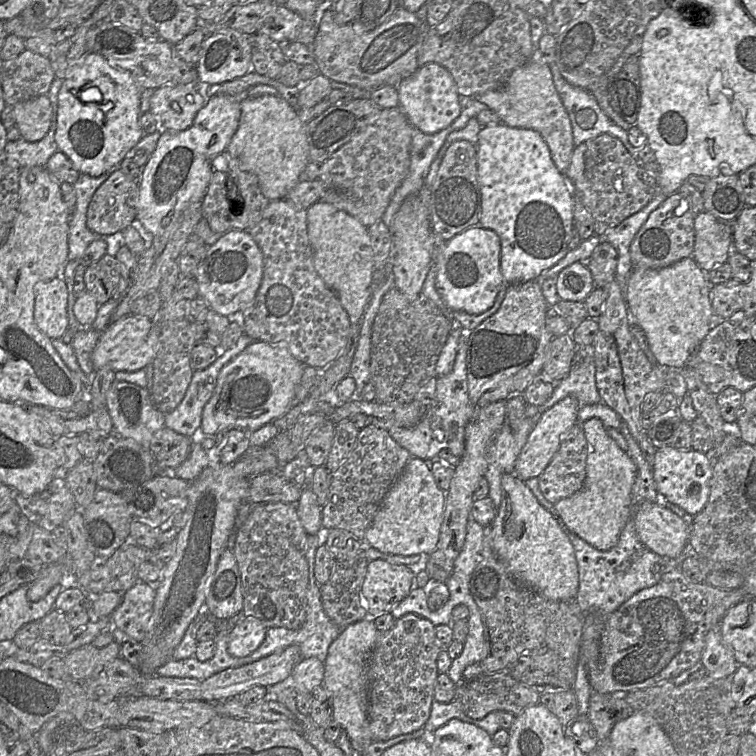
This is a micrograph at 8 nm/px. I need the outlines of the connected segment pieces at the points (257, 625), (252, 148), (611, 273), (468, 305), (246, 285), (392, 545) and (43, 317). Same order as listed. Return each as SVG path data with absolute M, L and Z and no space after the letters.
M245 617L229 633L228 653L243 658L254 652L264 641L267 628L255 617Z
M280 95L247 97L242 100L239 126L227 151L239 160L243 170L251 172L257 177L261 192L269 201L285 199L299 182L300 174L310 161L305 124L298 116L298 109L294 109Z
M600 242L587 261L595 287L605 287L615 280L618 254L609 242Z
M480 224L469 227L446 241L437 263L436 288L449 310L479 315L491 308L498 292L506 284L500 270L501 241L493 230Z
M246 230L224 233L211 246L198 265L195 280L201 297L216 313L228 316L249 307L259 289L264 271L264 257L258 244Z
M411 457L401 475L388 490L367 528L365 543L380 552L394 555L428 555L439 540L446 492L435 482L429 461Z
M58 277L35 286L34 320L50 339L60 339L68 327L68 290Z

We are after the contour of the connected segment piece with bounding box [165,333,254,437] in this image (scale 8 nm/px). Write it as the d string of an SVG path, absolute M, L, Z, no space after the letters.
M243 333L235 346L218 350L217 359L209 367L194 371L180 404L173 411L165 414L165 427L191 437L201 426L203 408L214 392L221 369L252 342L254 340Z

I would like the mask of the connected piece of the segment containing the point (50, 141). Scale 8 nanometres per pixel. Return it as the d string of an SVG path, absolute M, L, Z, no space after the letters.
M54 78L50 90L49 100L52 105L52 120L48 133L40 141L28 142L22 137L16 141L7 141L4 151L14 159L21 168L45 166L49 158L58 151L55 141L57 127L58 92L63 79Z

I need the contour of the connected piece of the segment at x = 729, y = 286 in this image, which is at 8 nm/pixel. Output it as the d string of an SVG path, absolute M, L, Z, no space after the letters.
M731 278L728 281L711 287L710 299L715 316L721 319L729 318L734 312L742 310L743 283Z

